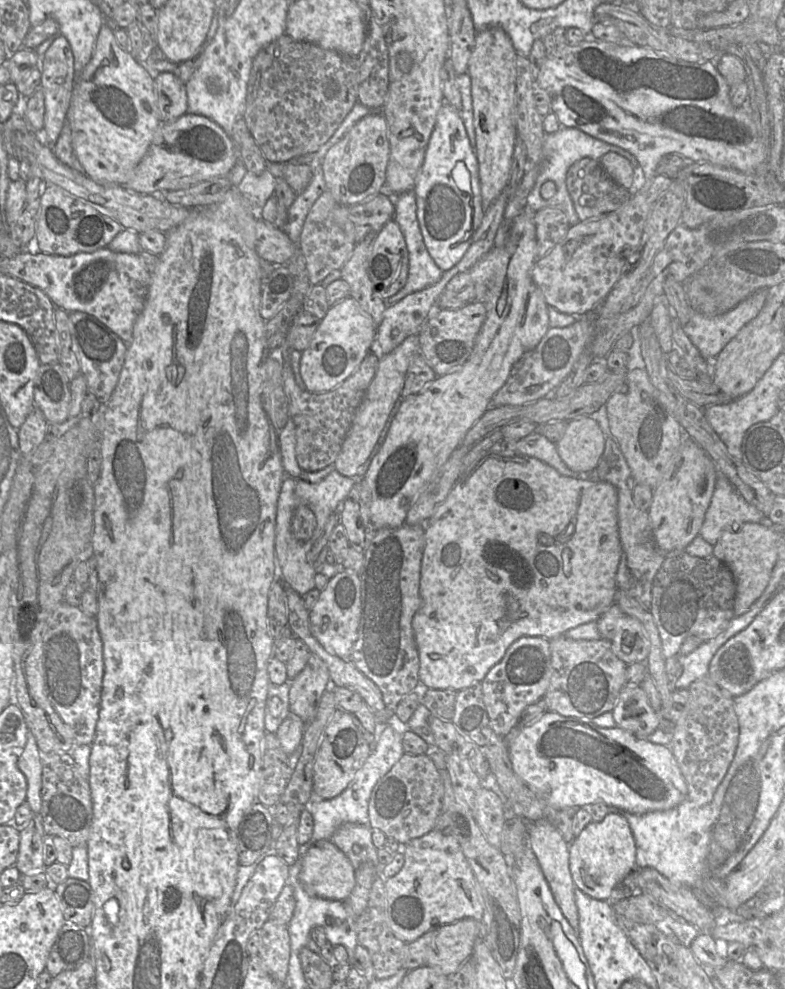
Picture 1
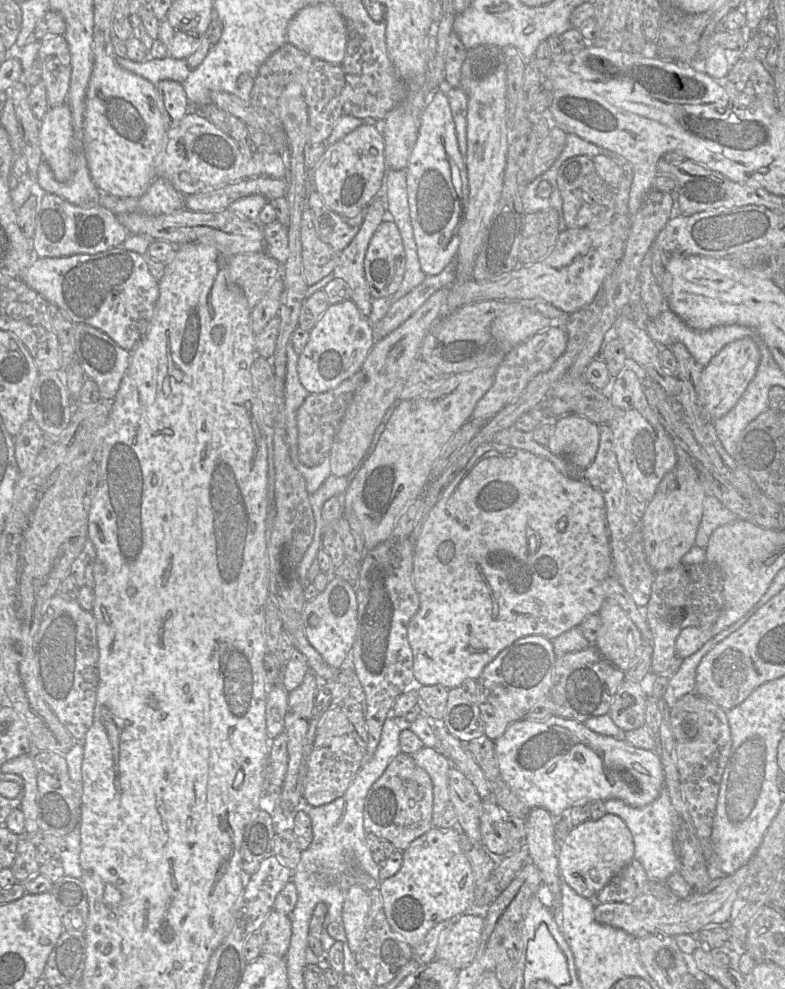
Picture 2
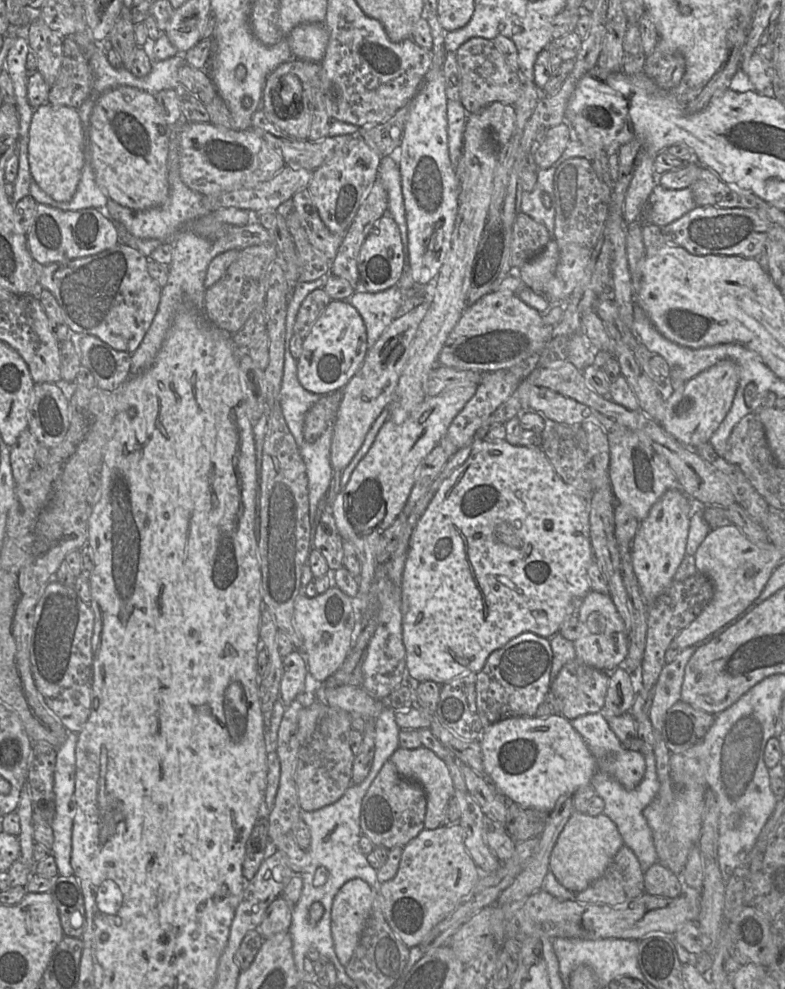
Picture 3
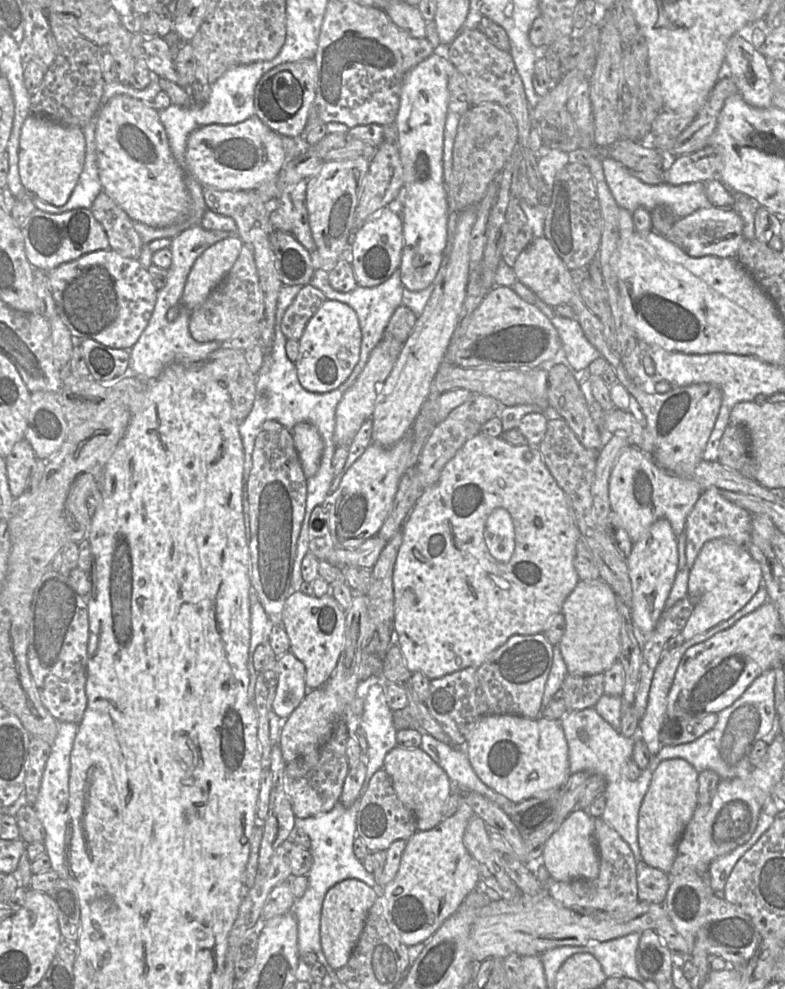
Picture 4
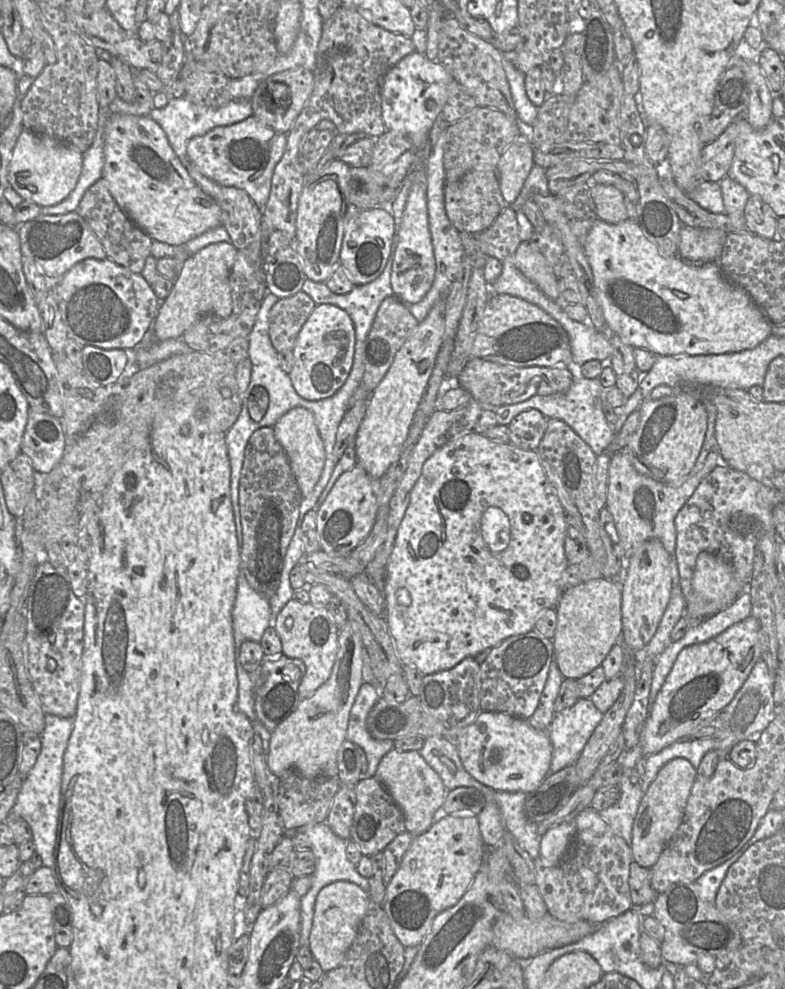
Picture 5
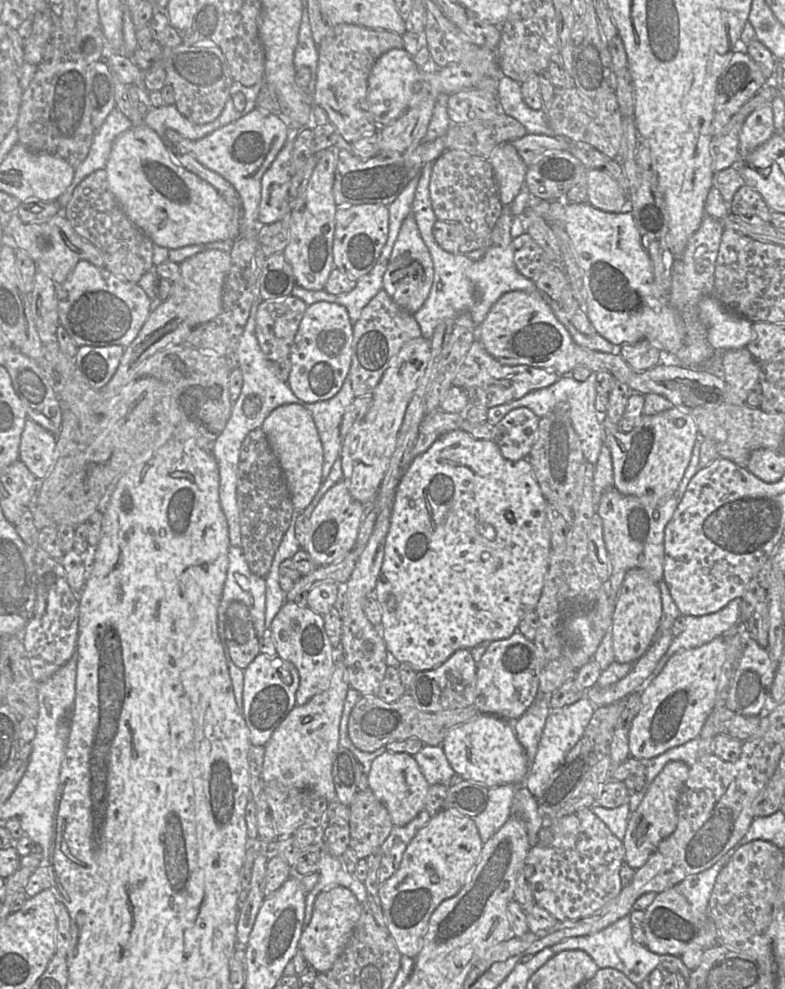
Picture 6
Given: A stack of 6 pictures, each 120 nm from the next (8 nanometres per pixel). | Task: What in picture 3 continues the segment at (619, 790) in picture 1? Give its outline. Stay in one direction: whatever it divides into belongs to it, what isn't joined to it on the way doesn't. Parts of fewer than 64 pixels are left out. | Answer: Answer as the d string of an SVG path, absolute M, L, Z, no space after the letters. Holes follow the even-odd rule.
M561 714L506 718L483 728L479 742L485 771L504 795L524 808L551 812L562 795L590 784L599 770L582 736ZM622 749L611 755L602 771L614 777L626 789L634 789L642 781L646 770L645 756L640 751Z

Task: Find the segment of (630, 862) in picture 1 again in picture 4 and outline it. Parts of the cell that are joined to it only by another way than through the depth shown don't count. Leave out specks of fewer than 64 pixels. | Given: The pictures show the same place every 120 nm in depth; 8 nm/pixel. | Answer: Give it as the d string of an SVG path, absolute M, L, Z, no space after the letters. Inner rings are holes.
M579 806L563 821L547 840L540 862L550 877L560 882L595 879L599 874L600 861L594 843L595 818Z

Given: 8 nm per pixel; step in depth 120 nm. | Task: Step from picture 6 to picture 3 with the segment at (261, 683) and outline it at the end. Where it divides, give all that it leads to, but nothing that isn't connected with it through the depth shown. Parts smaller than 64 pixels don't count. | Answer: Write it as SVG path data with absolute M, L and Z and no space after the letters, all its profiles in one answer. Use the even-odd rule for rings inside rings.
M294 650L283 658L282 668L279 700L288 706L304 691L308 672L306 660L300 651Z

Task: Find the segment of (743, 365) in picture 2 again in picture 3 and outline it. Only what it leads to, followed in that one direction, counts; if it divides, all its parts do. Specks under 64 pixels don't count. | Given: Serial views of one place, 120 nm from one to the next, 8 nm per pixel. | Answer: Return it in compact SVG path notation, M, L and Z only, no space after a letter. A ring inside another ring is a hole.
M729 359L721 360L687 381L665 400L660 424L678 441L690 448L709 442L729 412L739 383L739 367Z

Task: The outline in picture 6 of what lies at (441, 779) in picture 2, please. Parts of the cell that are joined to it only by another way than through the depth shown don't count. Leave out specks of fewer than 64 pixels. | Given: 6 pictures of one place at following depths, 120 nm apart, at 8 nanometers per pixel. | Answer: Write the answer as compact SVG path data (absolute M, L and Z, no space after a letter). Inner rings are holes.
M385 751L373 760L367 777L369 789L386 807L394 826L408 824L423 809L430 784L410 754Z

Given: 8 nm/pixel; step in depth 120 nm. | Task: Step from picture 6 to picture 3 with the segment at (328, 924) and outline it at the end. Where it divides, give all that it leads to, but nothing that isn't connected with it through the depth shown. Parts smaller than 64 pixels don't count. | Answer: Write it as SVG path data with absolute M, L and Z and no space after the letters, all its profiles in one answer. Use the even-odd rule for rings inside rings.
M347 881L333 900L331 933L338 960L346 966L358 945L372 908L377 889L366 881Z

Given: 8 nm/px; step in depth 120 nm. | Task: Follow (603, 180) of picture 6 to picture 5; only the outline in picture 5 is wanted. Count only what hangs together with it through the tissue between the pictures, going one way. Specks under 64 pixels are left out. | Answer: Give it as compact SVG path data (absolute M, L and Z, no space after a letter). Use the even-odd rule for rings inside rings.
M595 183L590 191L599 219L616 224L629 218L623 193L615 186Z

